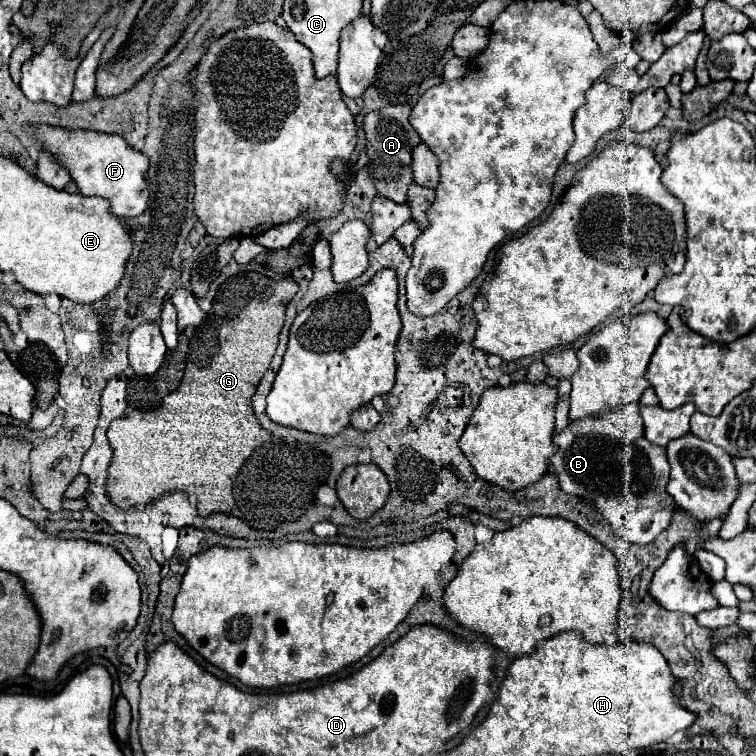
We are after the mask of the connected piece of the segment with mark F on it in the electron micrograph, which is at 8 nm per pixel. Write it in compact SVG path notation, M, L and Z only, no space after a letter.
M44 125L36 131L36 137L42 141L44 151L52 153L78 183L82 195L98 195L110 201L110 211L118 217L138 217L148 209L150 203L150 185L148 185L148 167L150 161L144 153L132 149L120 135L100 135L96 131L74 131L54 129Z

